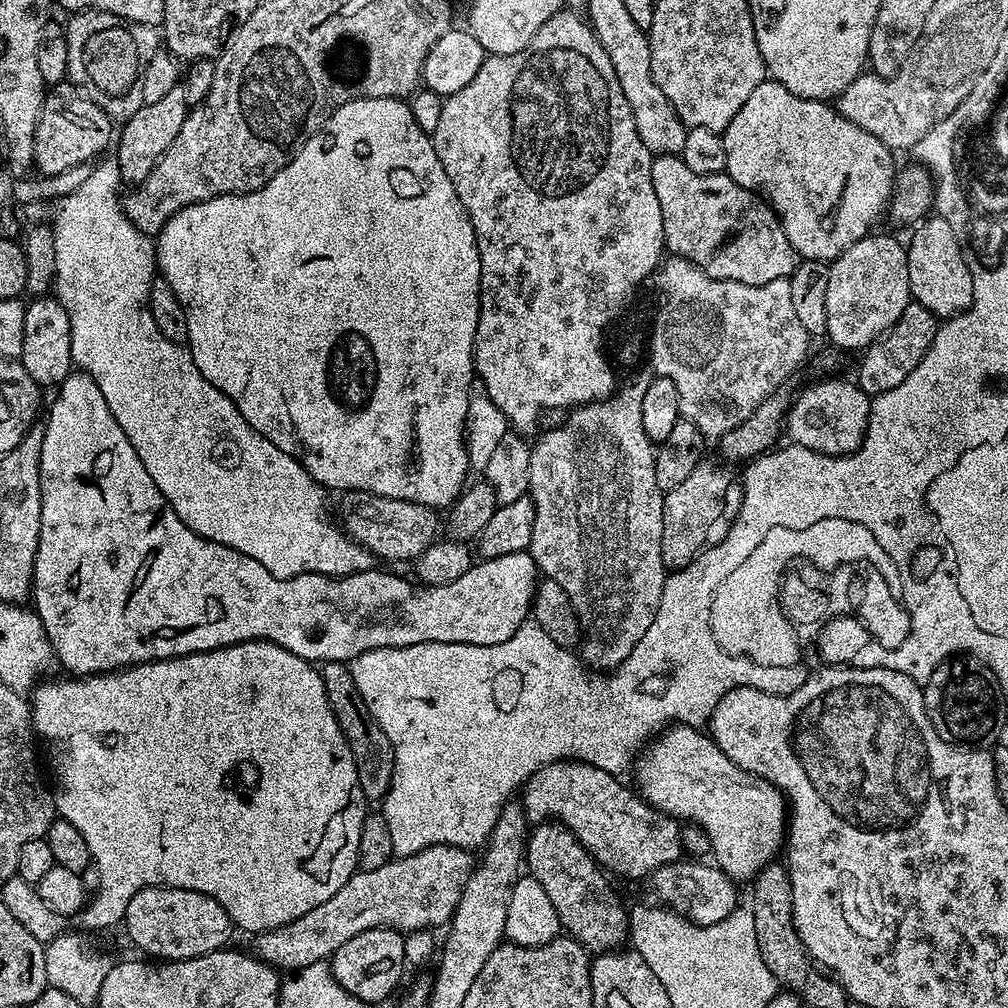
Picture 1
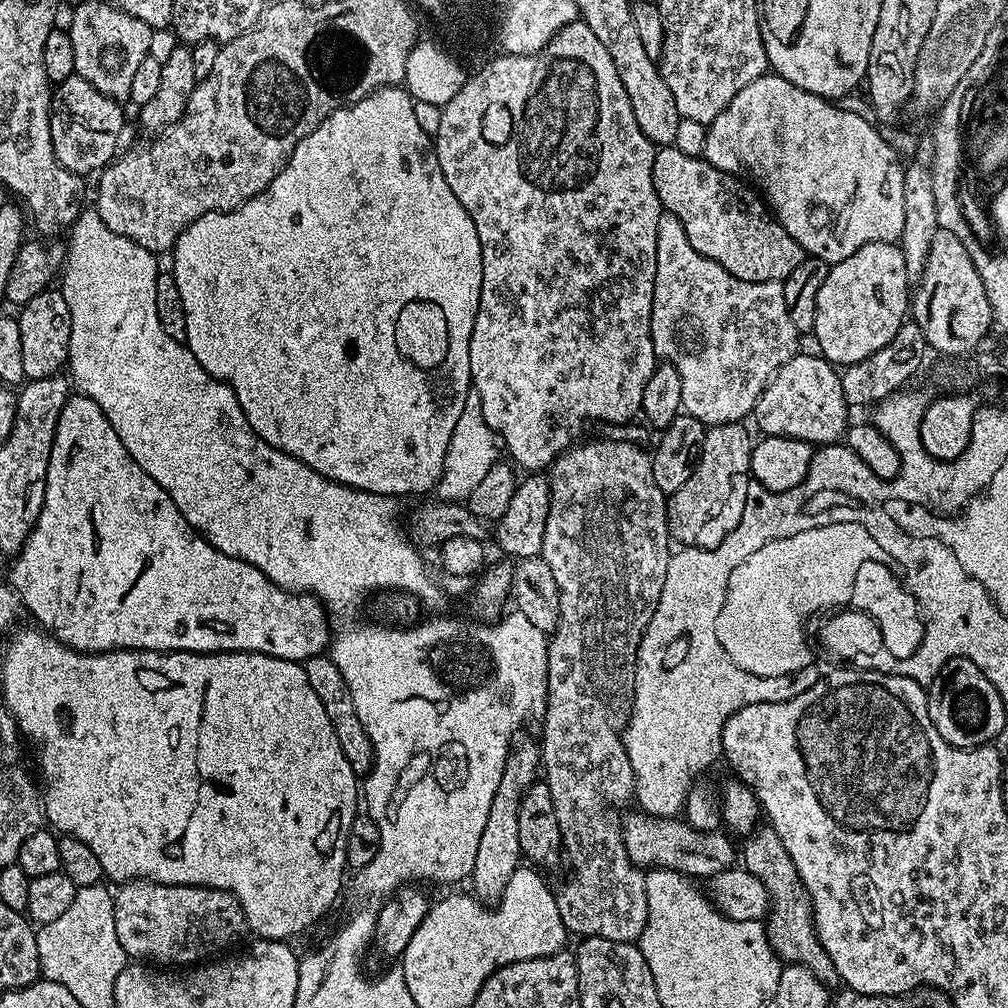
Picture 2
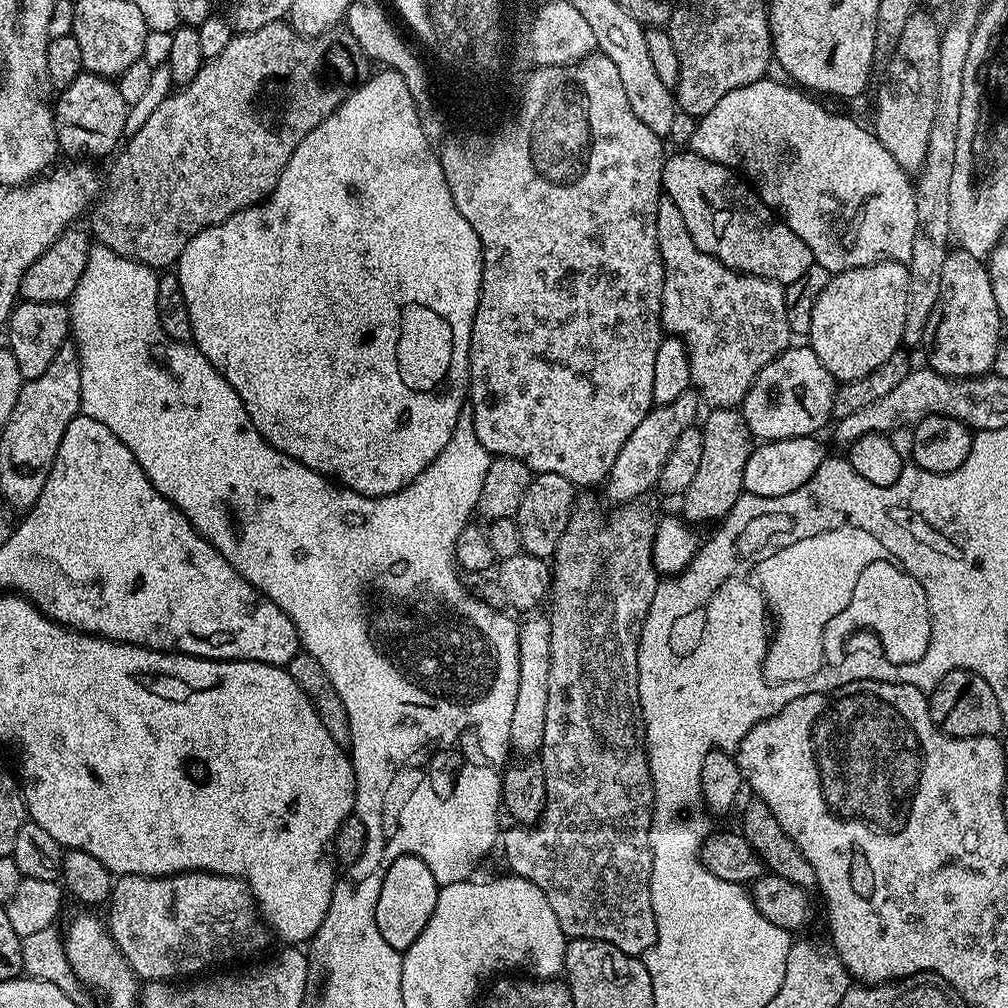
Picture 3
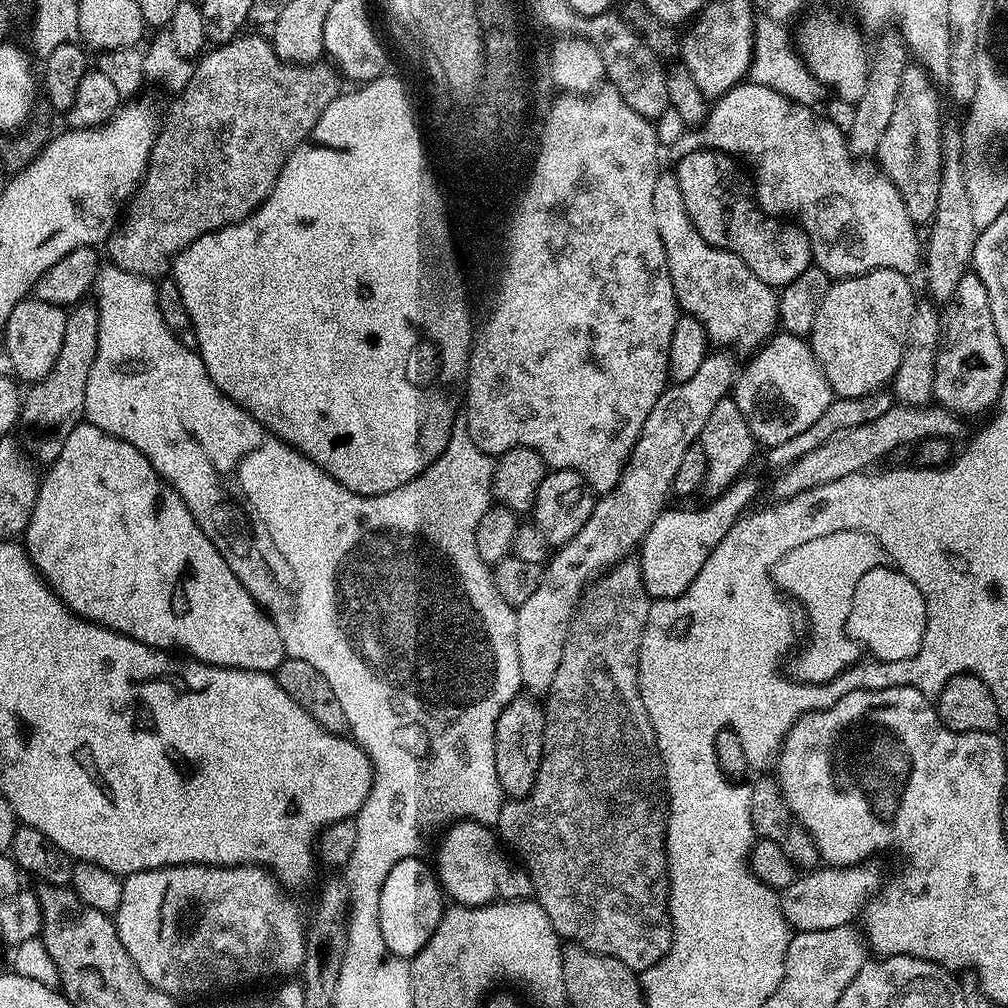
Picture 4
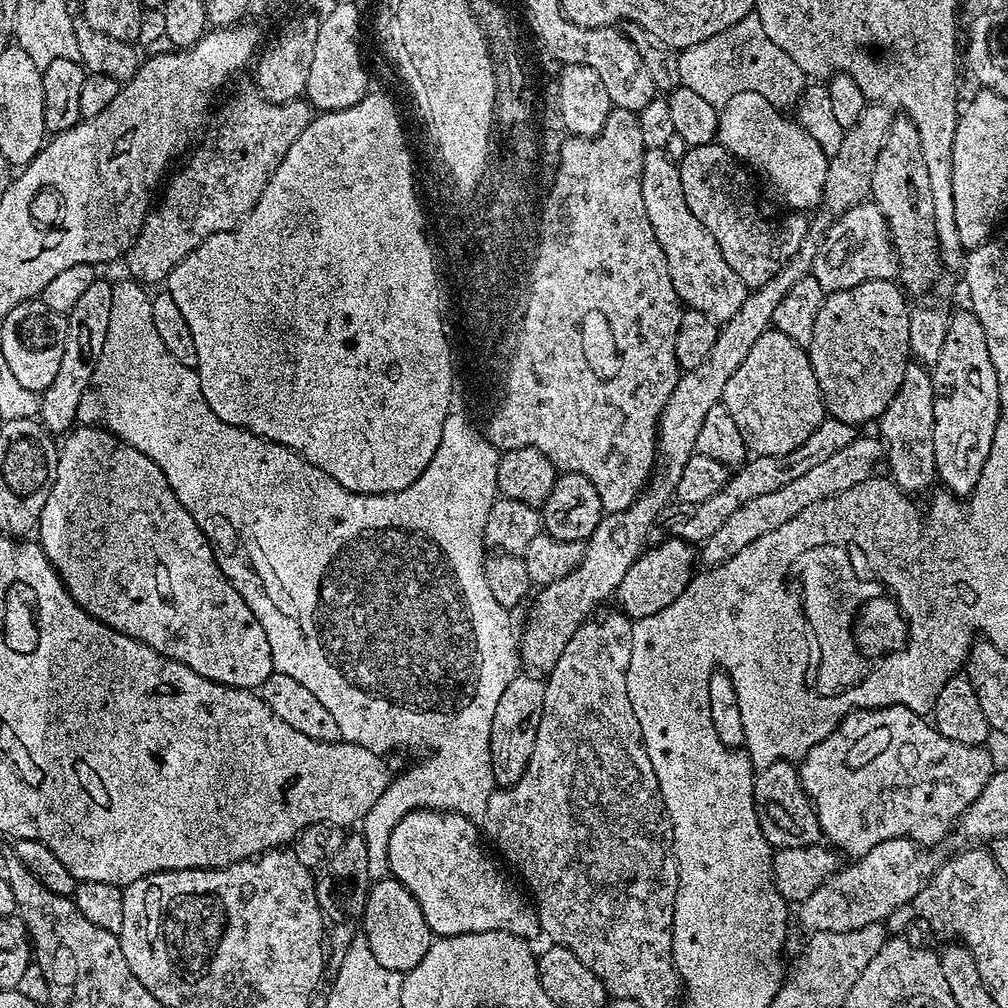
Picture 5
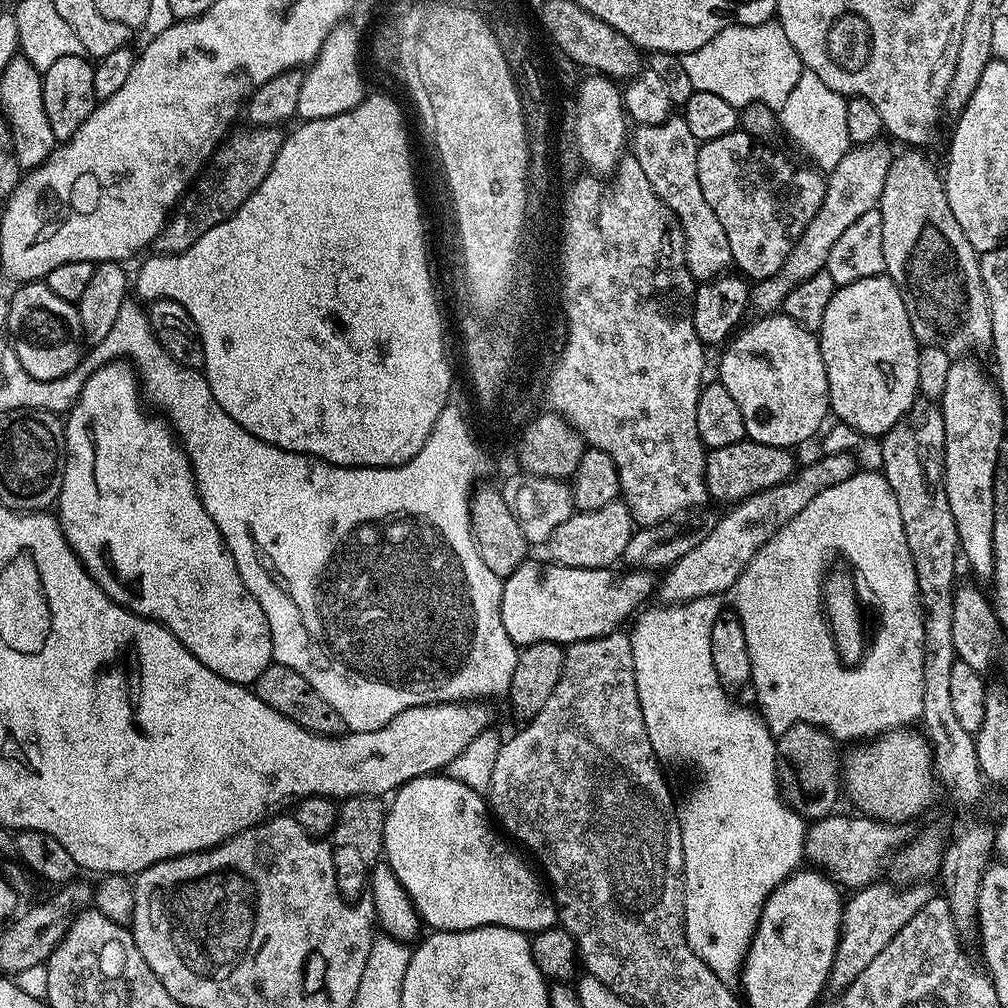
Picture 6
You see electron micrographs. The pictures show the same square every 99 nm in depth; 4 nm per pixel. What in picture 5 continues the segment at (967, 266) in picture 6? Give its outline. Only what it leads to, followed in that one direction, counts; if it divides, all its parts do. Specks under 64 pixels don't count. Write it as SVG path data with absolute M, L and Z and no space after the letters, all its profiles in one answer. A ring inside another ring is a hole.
M897 115L892 121L890 138L886 138L886 146L882 146L878 166L874 168L871 195L888 219L892 245L898 259L899 279L905 285L913 284L916 288L930 283L940 272L942 257L941 232L936 227L934 210L932 162L924 149L919 124L907 115Z

